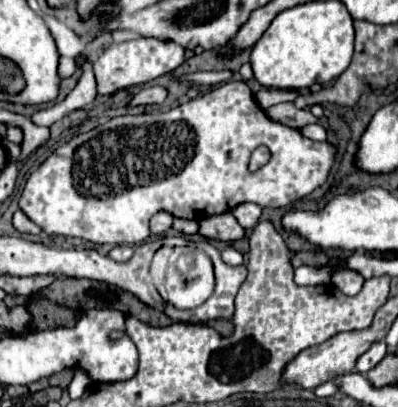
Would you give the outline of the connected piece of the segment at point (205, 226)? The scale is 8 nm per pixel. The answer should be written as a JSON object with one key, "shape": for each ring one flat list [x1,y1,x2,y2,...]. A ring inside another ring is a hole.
{"shape":[[223,212,217,216,207,216,199,220,199,234,209,240,223,240,233,242,243,238,245,230,239,226,235,216,231,212]]}

